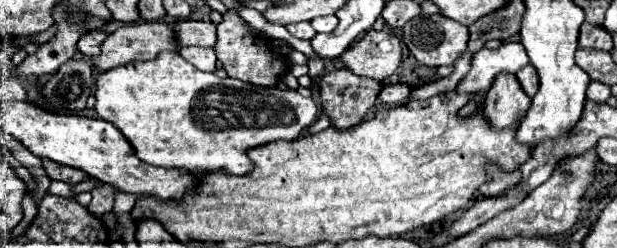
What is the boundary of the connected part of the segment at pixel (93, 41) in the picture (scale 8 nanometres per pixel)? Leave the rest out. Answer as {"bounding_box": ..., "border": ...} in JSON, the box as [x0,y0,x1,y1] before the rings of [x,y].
{"bounding_box":[78,29,106,55],"border":[[[94,29],[94,31],[86,33],[86,35],[82,35],[82,39],[78,41],[78,49],[82,53],[92,53],[94,55],[94,53],[100,51],[100,43],[104,41],[104,37],[106,37],[106,31]]]}

